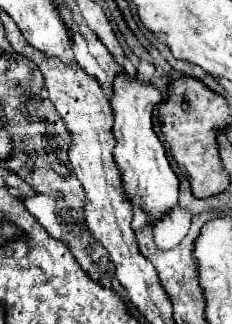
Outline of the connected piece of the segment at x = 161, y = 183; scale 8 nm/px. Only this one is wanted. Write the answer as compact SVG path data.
M119 75L113 83L115 91L111 97L111 107L113 107L113 135L115 135L115 149L113 157L117 163L117 169L121 173L121 183L123 191L129 201L135 205L141 205L147 215L151 215L151 223L163 217L163 213L169 213L173 205L177 205L177 195L179 195L179 179L173 173L167 157L163 143L153 131L151 123L151 111L153 107L161 101L161 93L151 85L151 83L139 83L137 79L129 79Z

